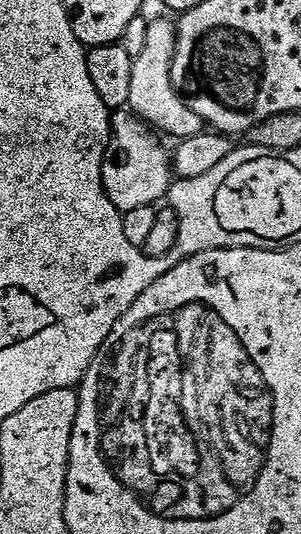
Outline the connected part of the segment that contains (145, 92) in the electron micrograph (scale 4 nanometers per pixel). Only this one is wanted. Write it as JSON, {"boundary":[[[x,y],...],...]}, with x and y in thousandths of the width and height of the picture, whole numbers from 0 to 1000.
{"boundary":[[[505,36],[485,54],[485,84],[472,99],[439,114],[432,182],[425,200],[442,215],[462,215],[495,238],[535,255],[575,253],[585,264],[638,258],[671,245],[658,212],[631,204],[618,187],[591,176],[571,155],[571,116],[585,97],[588,45],[558,36]]]}

